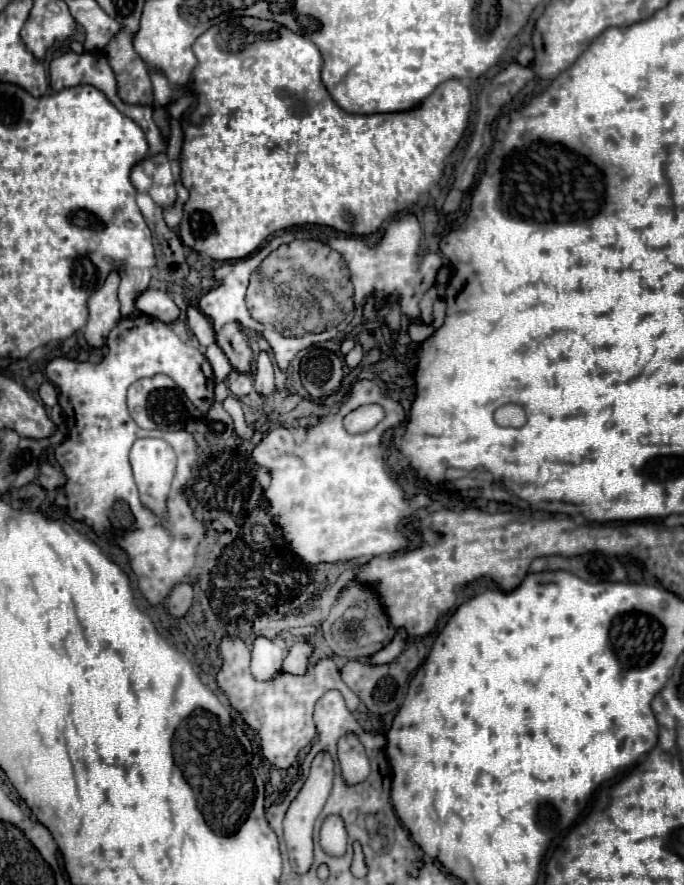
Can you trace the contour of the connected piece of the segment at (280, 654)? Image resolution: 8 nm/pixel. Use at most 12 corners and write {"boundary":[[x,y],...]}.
{"boundary":[[266,637],[252,647],[252,677],[280,675],[284,649]]}

